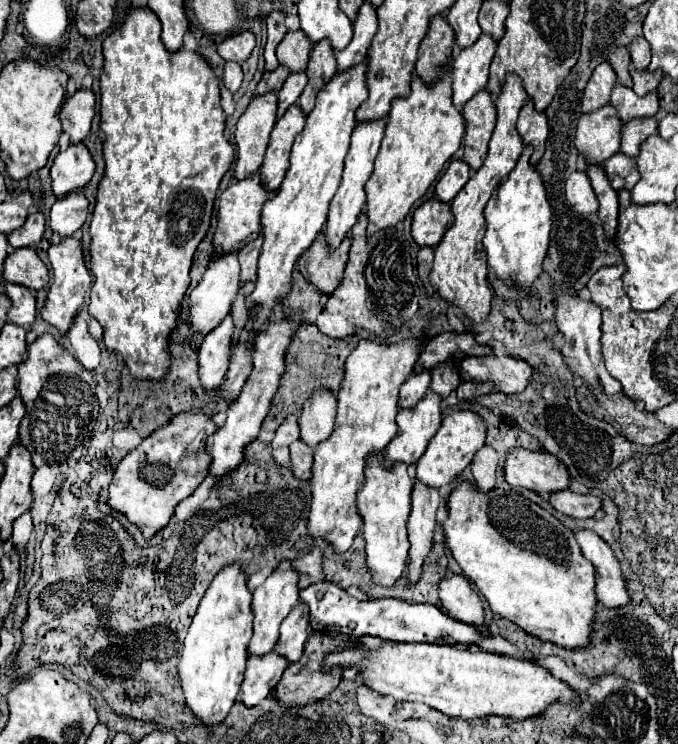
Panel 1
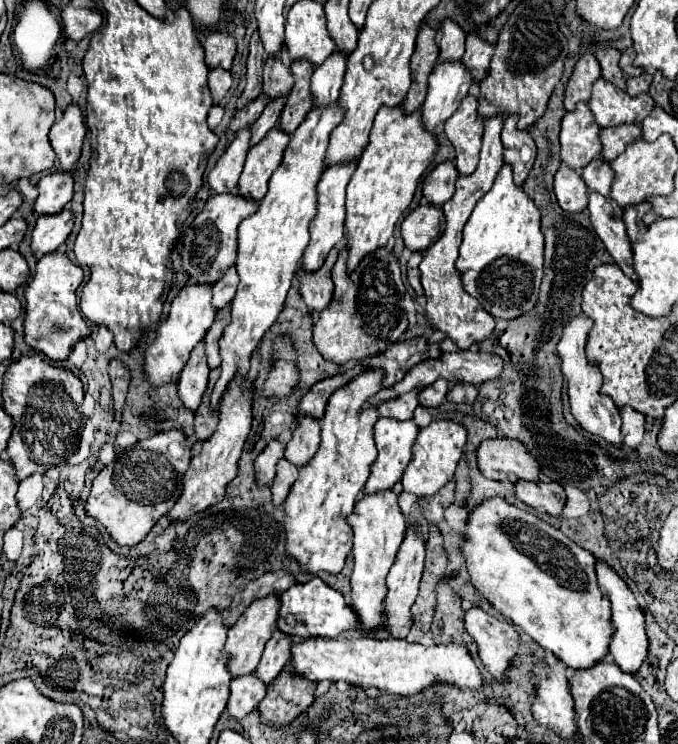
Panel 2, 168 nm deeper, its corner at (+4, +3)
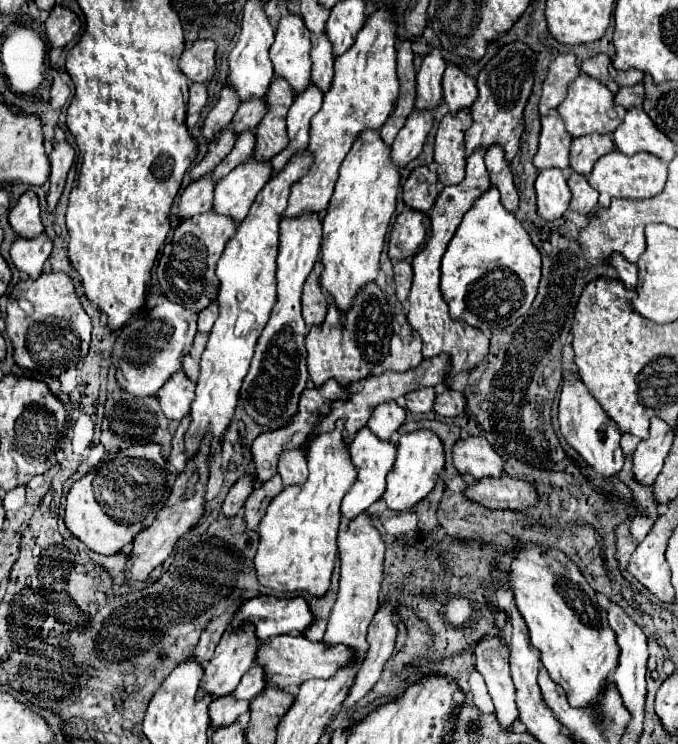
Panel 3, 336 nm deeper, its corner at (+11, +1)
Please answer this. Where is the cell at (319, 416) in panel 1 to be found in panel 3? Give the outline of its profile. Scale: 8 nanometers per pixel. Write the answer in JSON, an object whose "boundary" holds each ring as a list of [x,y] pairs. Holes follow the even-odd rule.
{"boundary":[[[303,447],[283,451],[281,459],[277,463],[277,471],[279,471],[285,487],[305,483],[305,479],[307,479],[307,457],[305,457]]]}

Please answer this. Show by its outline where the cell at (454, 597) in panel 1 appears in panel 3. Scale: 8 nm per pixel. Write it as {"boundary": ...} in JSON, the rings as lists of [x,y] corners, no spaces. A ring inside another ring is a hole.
{"boundary":[[[499,635],[483,637],[475,647],[475,659],[475,669],[485,677],[499,723],[503,727],[517,725],[519,711],[515,707],[515,687],[509,671],[509,643]]]}

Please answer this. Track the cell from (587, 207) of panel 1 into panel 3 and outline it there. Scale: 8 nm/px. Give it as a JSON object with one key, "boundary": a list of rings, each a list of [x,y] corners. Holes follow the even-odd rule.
{"boundary":[[[543,169],[535,181],[537,209],[543,219],[559,219],[569,209],[569,185],[561,169]]]}

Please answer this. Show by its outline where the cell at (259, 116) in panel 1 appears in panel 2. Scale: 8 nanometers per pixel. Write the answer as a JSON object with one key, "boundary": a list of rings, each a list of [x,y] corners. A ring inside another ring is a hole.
{"boundary":[[[250,127],[236,133],[234,141],[226,149],[226,153],[220,157],[220,161],[214,165],[214,169],[208,173],[208,187],[212,195],[218,193],[232,193],[236,191],[236,183],[240,179],[244,159],[248,155],[248,141],[250,141]]]}

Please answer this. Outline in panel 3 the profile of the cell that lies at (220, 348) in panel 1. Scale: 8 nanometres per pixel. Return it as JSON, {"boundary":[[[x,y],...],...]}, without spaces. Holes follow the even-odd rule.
{"boundary":[[[177,371],[177,375],[173,375],[157,391],[161,409],[167,419],[181,421],[189,413],[189,407],[193,403],[193,387],[195,387],[195,383],[191,379],[185,379],[183,371]]]}

